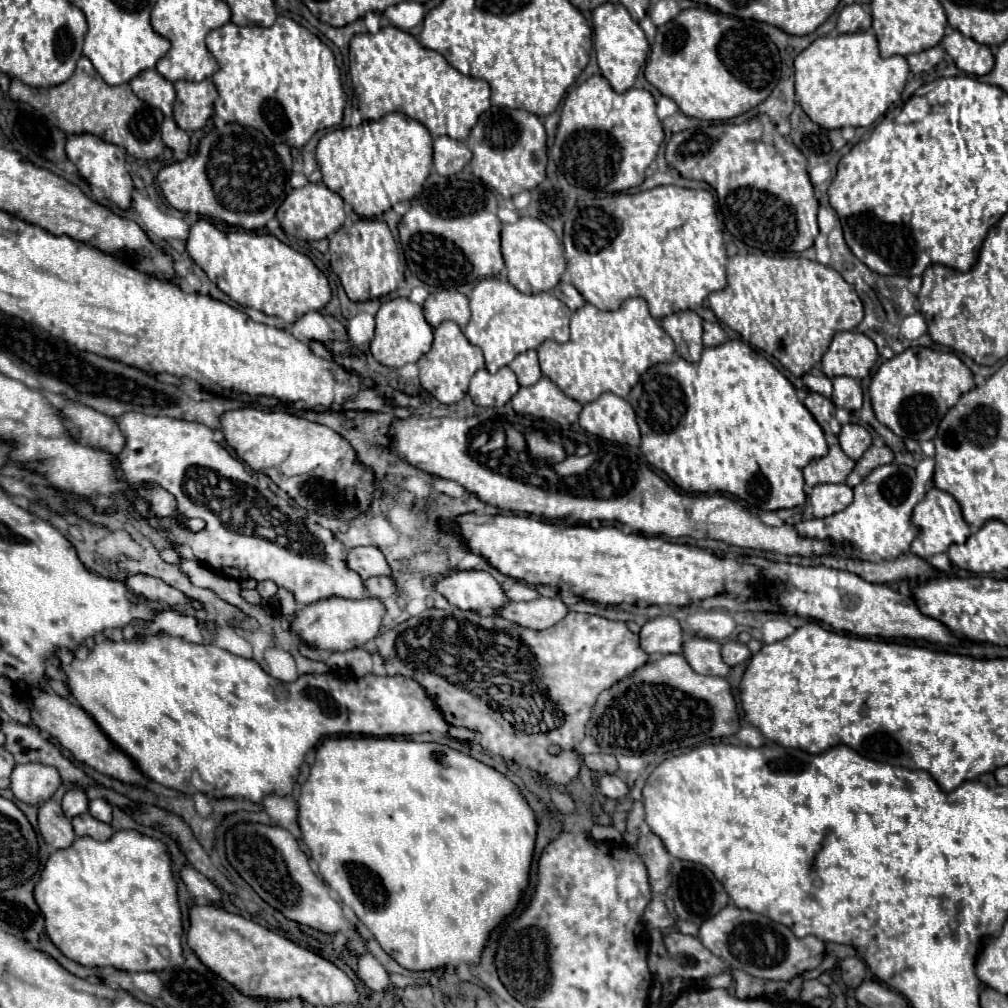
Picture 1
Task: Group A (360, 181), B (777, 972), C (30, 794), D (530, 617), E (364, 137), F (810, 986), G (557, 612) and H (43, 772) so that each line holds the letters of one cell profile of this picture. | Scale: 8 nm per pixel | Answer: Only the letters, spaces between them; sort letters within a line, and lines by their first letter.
A E
B
C H
D G
F

